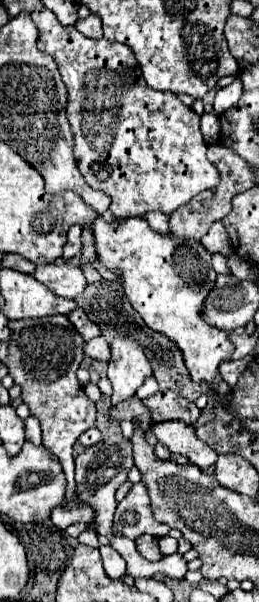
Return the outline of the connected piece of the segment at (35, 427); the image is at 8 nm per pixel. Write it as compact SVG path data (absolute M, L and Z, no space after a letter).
M28 417L28 419L24 421L24 425L26 425L26 441L30 441L30 443L34 443L34 445L40 445L40 443L42 443L40 423L38 423L36 419Z

